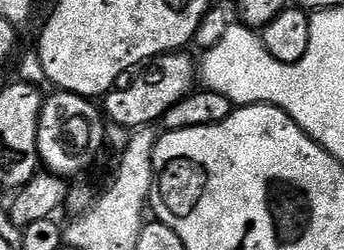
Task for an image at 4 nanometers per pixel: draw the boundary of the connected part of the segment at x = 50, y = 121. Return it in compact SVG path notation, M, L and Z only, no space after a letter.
M60 90L46 95L41 105L41 122L37 153L40 163L52 174L62 178L79 173L93 160L93 156L102 148L105 140L107 120L102 109L97 108L87 96L77 96L73 92Z

